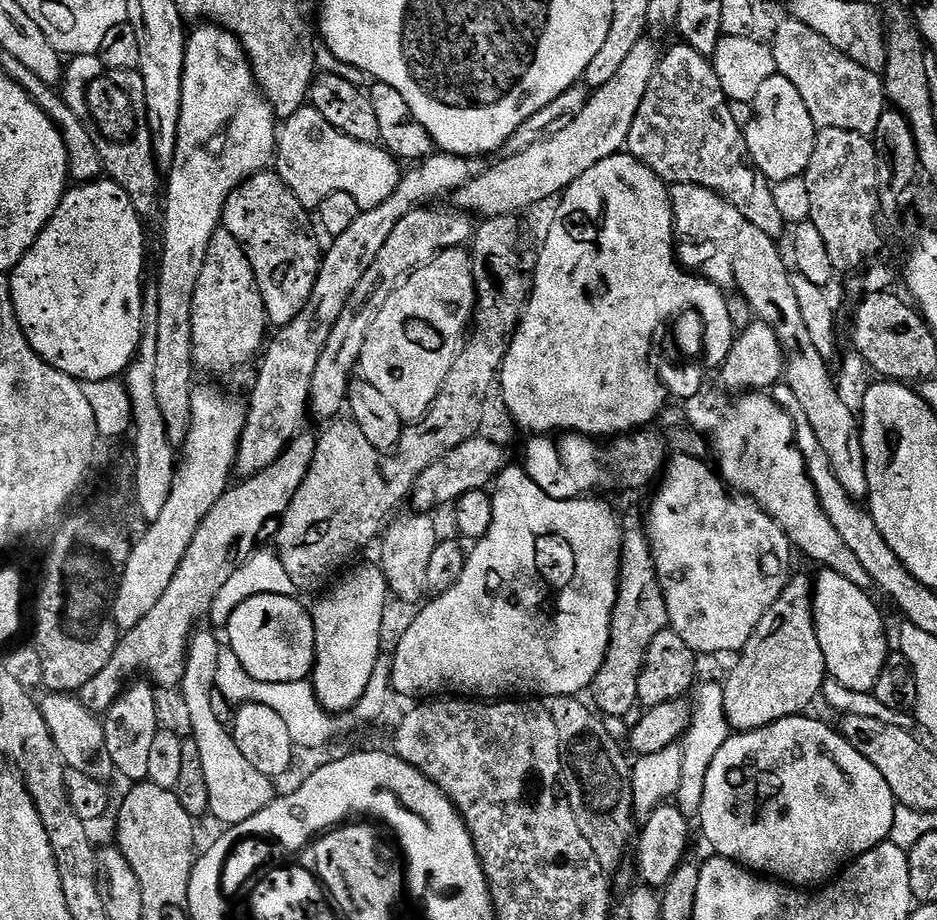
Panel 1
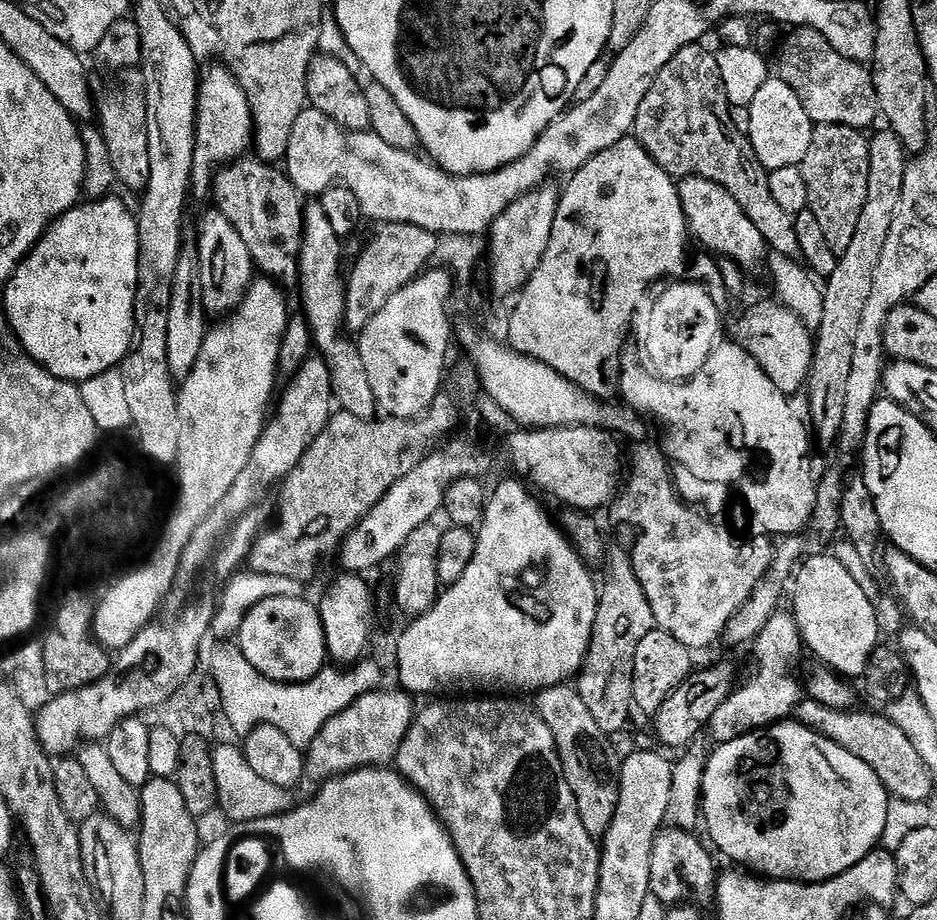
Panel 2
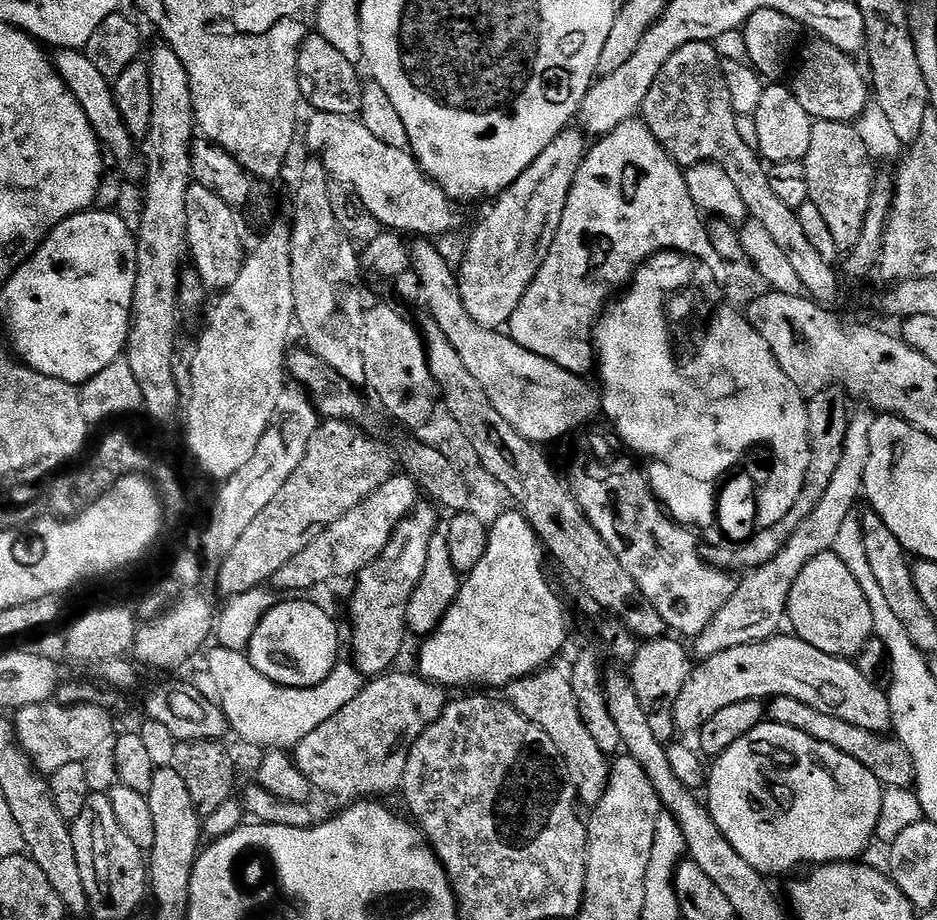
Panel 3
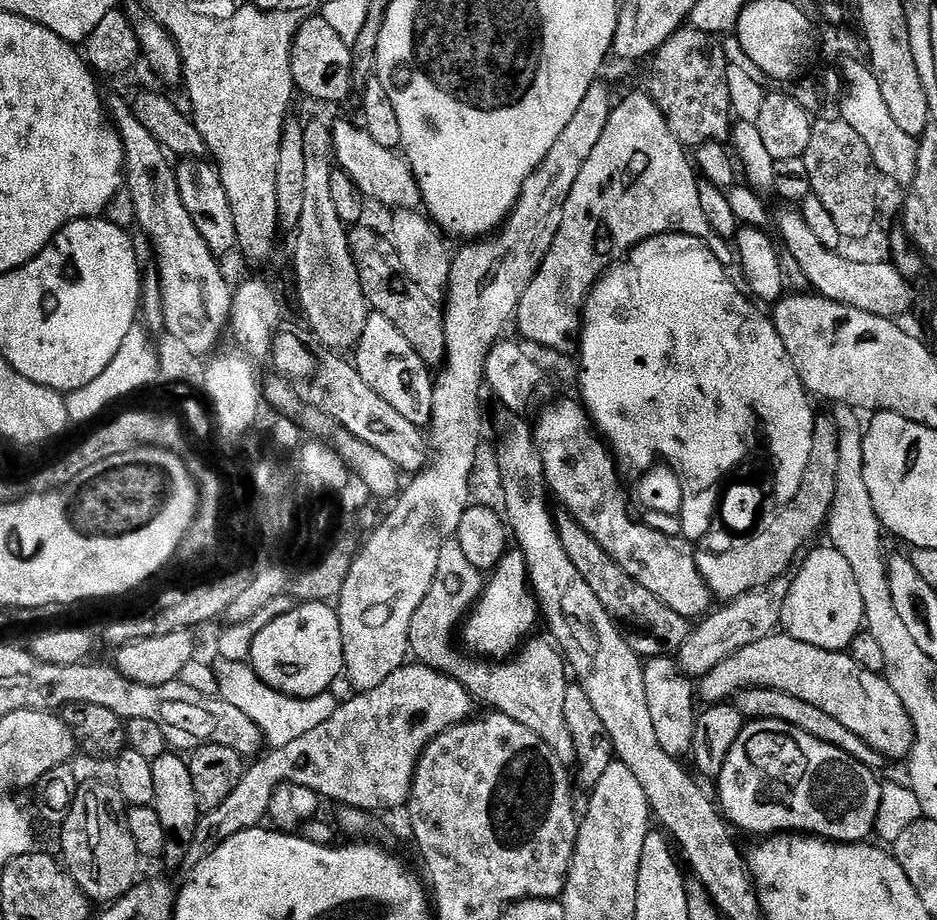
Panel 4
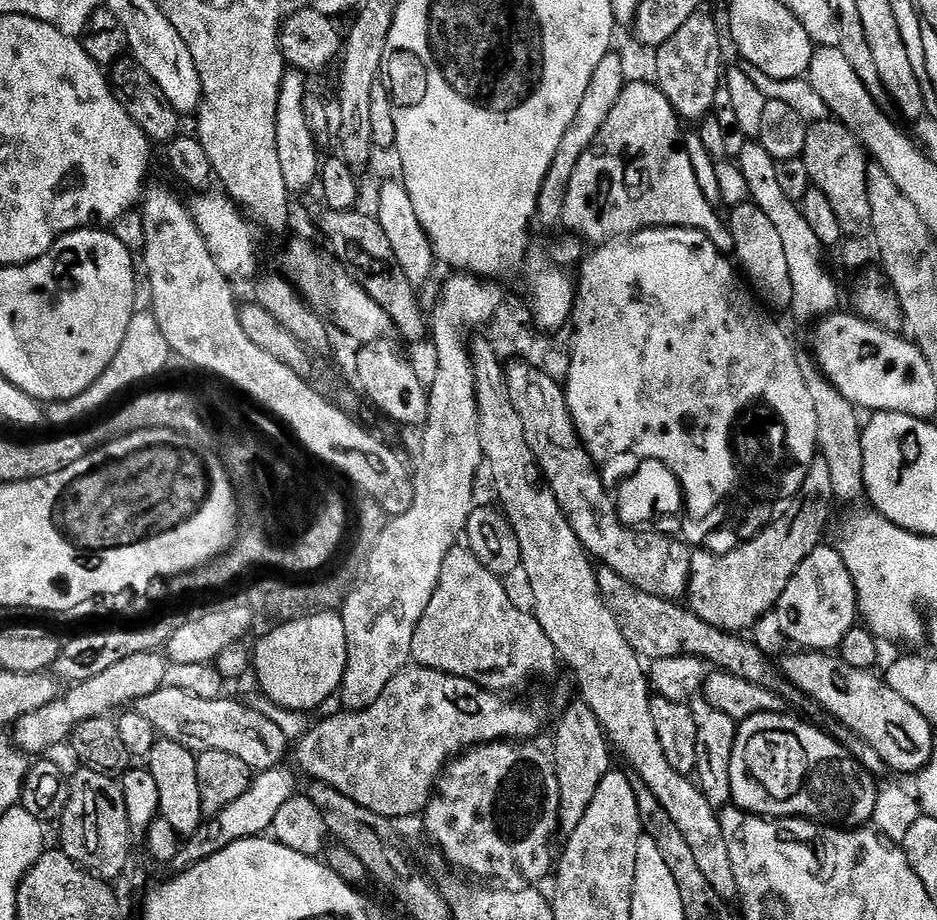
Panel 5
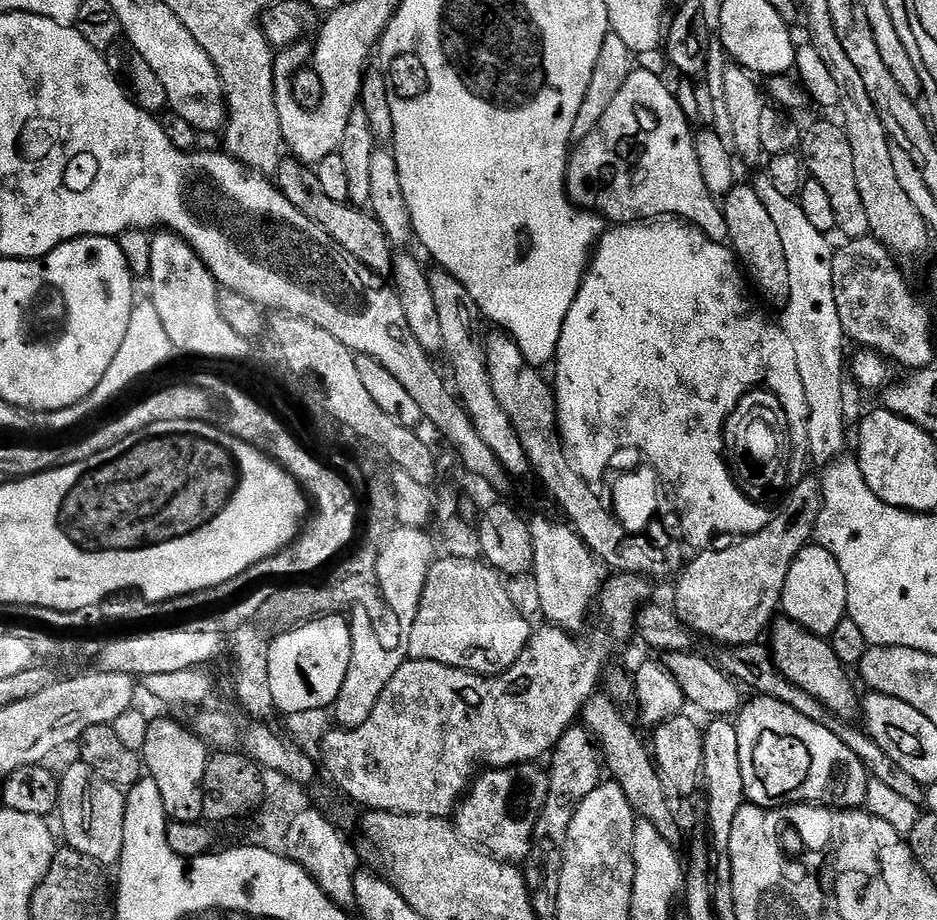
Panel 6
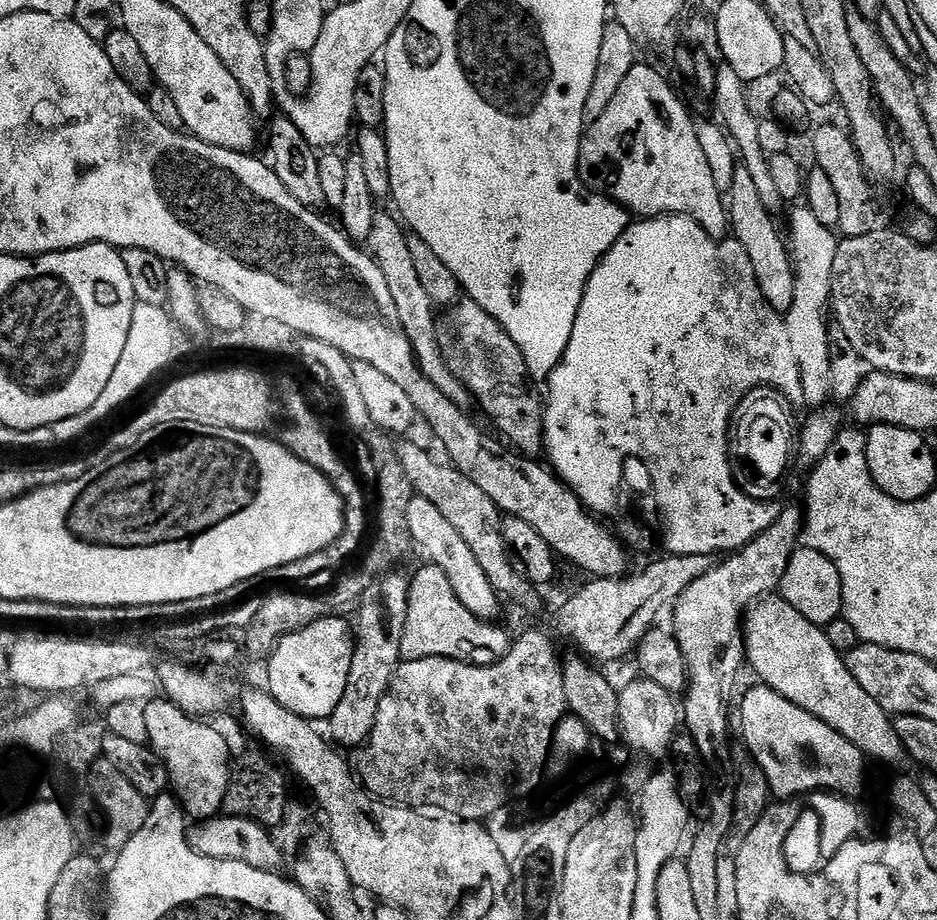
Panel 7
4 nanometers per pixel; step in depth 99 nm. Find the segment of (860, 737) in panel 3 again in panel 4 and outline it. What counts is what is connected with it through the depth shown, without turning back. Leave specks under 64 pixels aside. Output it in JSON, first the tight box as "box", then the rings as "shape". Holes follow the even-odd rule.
{"box":[734,688,886,770],"shape":[[[747,688],[736,693],[734,703],[738,714],[742,714],[745,721],[786,722],[786,726],[794,726],[798,730],[810,734],[810,738],[818,738],[818,742],[826,742],[830,746],[850,754],[850,758],[862,762],[870,769],[880,770],[880,767],[886,764],[885,756],[881,752],[875,752],[866,742],[862,742],[862,738],[858,738],[858,734],[846,730],[846,726],[842,726],[842,722],[838,722],[835,718],[830,718],[830,714],[826,714],[826,710],[822,710],[818,706],[810,706],[810,702],[802,702],[802,698],[794,698],[794,694],[782,694],[782,690],[770,690],[769,688]]]}

